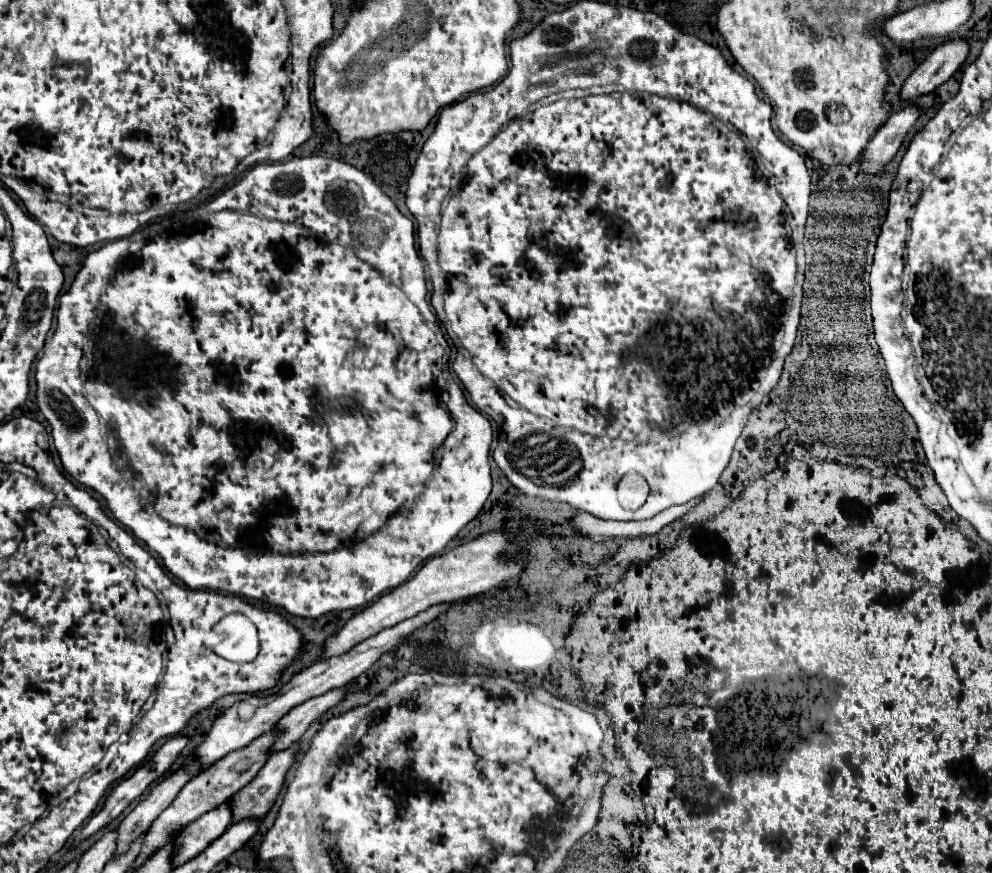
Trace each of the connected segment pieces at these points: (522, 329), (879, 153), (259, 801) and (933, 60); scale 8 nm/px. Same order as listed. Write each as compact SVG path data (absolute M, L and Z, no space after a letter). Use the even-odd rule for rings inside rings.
M578 1L570 9L564 9L560 13L550 13L526 37L512 41L510 57L512 57L512 69L490 91L474 93L464 101L458 101L442 109L436 129L430 135L430 139L424 143L422 153L416 159L416 165L408 179L406 207L418 221L420 255L426 259L430 267L430 279L436 281L438 287L442 287L444 313L460 345L466 349L466 351L458 351L458 357L454 361L454 371L458 379L464 383L474 405L500 425L500 437L492 457L518 491L550 501L564 501L580 511L586 511L602 519L618 519L618 521L650 519L672 505L682 505L696 497L702 497L718 483L718 477L722 475L722 471L730 461L734 443L740 437L742 427L748 421L748 415L752 413L752 409L756 409L762 403L762 399L776 387L780 379L782 363L786 355L792 351L800 321L806 258L804 238L793 239L792 234L793 231L796 231L796 235L805 234L808 199L810 199L810 173L806 169L802 155L796 149L788 147L784 141L780 141L778 135L772 131L772 123L770 123L772 105L758 99L756 89L748 81L748 77L734 71L718 49L710 47L698 37L680 33L666 19L662 19L652 11L642 13L636 9L612 7L596 1ZM566 15L584 15L572 23L578 27L576 33L580 33L578 35L580 39L568 47L572 49L568 53L602 53L612 57L612 64L605 62L602 68L596 69L601 71L599 76L594 76L594 71L591 76L586 75L586 83L582 83L582 73L581 70L578 71L578 69L586 69L582 63L576 63L580 59L570 57L570 59L548 61L550 57L566 57ZM536 63L564 63L564 65L550 65L532 73ZM612 83L624 85L628 91L590 95L584 99L576 97L578 88ZM748 143L760 153L752 151ZM578 183L582 183L582 189L580 191L576 191L576 187L572 189L572 185ZM580 197L586 199L586 205L580 205L578 201ZM534 241L542 249L548 249L550 255L526 255L530 243ZM636 473L640 473L648 481L650 495L646 499L646 507L640 507L638 511L624 511L616 499L616 485L623 477L636 481Z
M906 107L900 113L892 115L884 127L878 129L878 133L872 137L872 141L866 147L862 171L868 175L876 175L884 169L884 165L896 155L900 145L904 143L906 133L914 127L918 121L920 111L916 107Z
M294 743L286 751L270 755L258 775L230 797L228 803L232 809L232 823L238 823L242 819L262 819L268 813L284 785L286 771L294 763L296 749L298 743Z
M964 39L948 41L940 47L936 47L924 63L918 65L918 69L904 81L900 89L902 101L912 101L920 95L926 95L934 91L938 85L946 83L956 69L966 61L968 57L968 43Z

